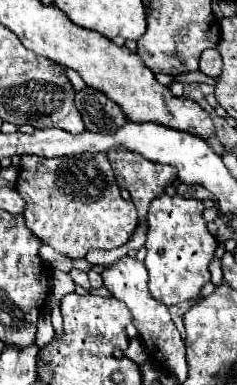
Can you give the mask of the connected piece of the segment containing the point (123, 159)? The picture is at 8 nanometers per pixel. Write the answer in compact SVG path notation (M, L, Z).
M109 151L107 155L119 187L125 187L131 193L139 225L143 227L147 223L149 203L177 179L175 167L151 163L141 155L131 155L131 151Z

